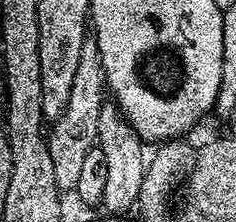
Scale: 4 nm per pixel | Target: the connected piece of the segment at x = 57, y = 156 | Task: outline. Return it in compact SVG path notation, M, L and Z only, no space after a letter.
M87 37L80 49L80 63L76 65L76 77L72 77L72 93L64 113L48 131L48 142L52 153L52 170L56 172L56 185L59 192L73 192L80 181L80 168L84 157L98 142L98 114L104 105L102 94L107 94L106 74L102 68L102 58L98 43Z

